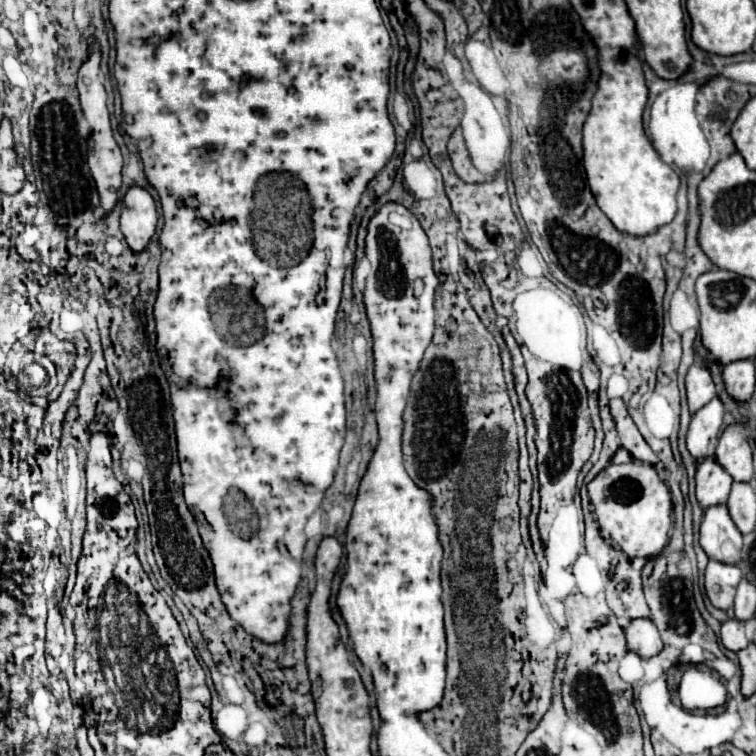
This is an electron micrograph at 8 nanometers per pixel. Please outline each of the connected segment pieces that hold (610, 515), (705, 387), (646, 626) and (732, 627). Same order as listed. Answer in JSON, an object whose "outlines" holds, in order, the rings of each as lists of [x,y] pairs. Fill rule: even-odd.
{"outlines":[[[[633,460],[629,464],[609,464],[589,482],[589,498],[601,530],[605,530],[629,556],[653,558],[669,542],[671,494],[651,464]]],[[[693,364],[689,368],[685,384],[687,384],[687,402],[691,414],[703,408],[715,396],[715,384],[711,372],[701,364]]],[[[645,618],[631,620],[631,626],[625,630],[625,638],[629,650],[639,654],[641,658],[653,658],[663,650],[659,630],[655,630],[655,624]]],[[[729,614],[727,622],[721,624],[721,642],[725,644],[725,648],[733,652],[745,648],[749,644],[745,636],[745,622],[739,622],[733,614]]]]}

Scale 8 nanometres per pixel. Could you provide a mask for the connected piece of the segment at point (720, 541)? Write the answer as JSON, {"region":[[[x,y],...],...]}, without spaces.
{"region":[[[709,506],[701,522],[699,544],[709,558],[719,562],[737,562],[743,546],[743,534],[731,522],[727,506]]]}

